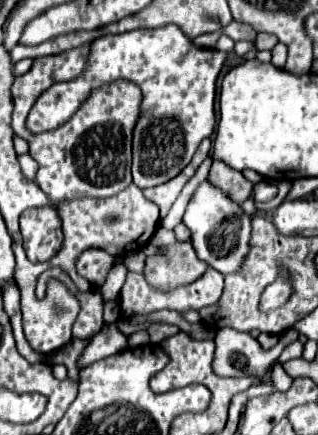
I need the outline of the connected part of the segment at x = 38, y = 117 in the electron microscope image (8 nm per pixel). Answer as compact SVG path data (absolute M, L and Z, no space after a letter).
M168 24L156 30L132 30L126 34L108 34L92 44L88 68L72 82L56 84L46 90L28 116L32 132L54 130L78 110L80 102L98 86L116 78L126 78L142 88L142 114L134 128L132 176L138 188L152 188L178 176L192 160L198 144L212 136L216 126L214 100L216 78L226 60L220 50L194 46L184 32Z

